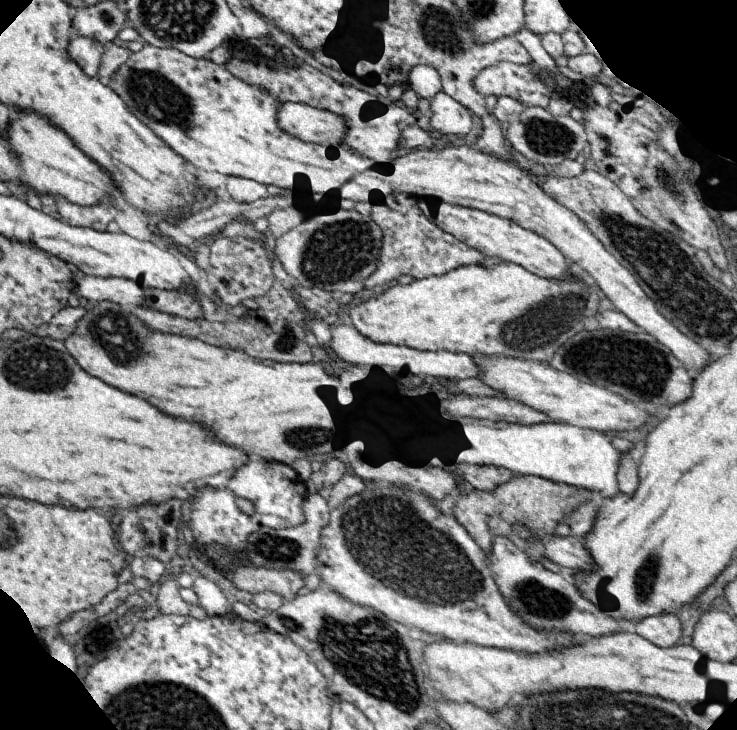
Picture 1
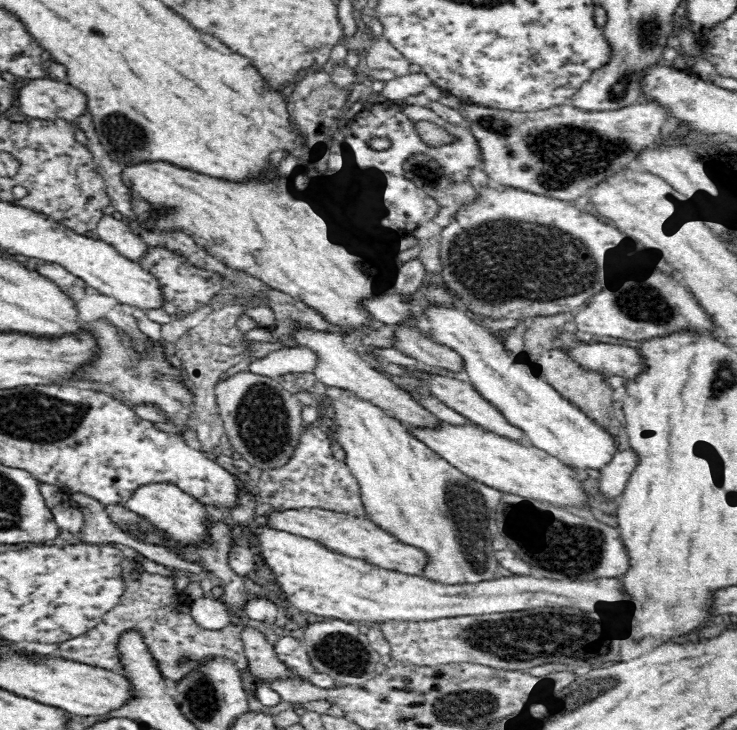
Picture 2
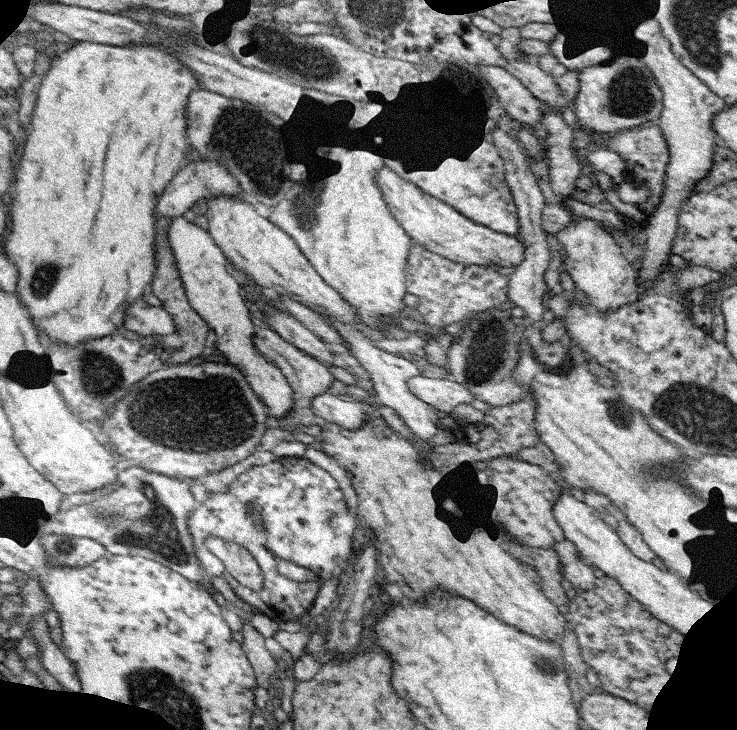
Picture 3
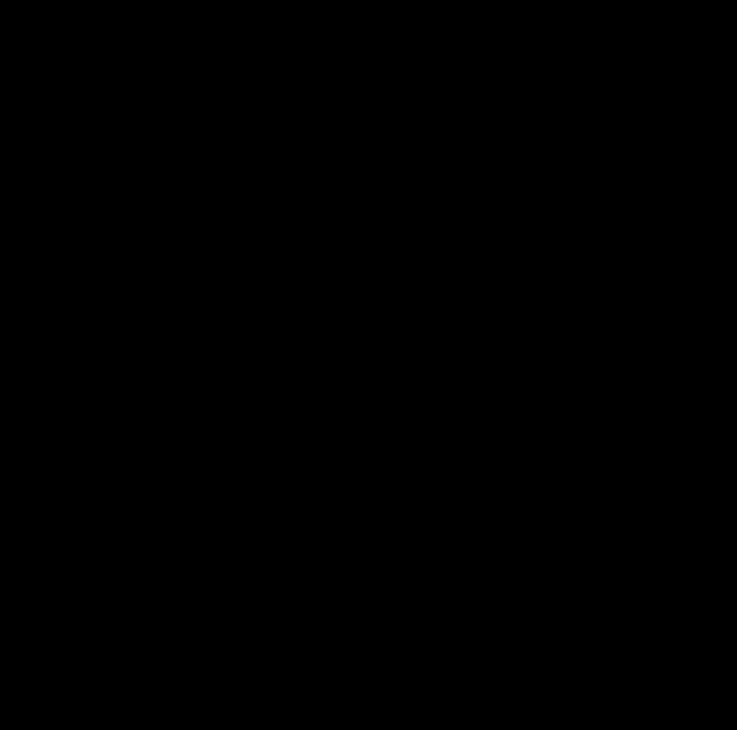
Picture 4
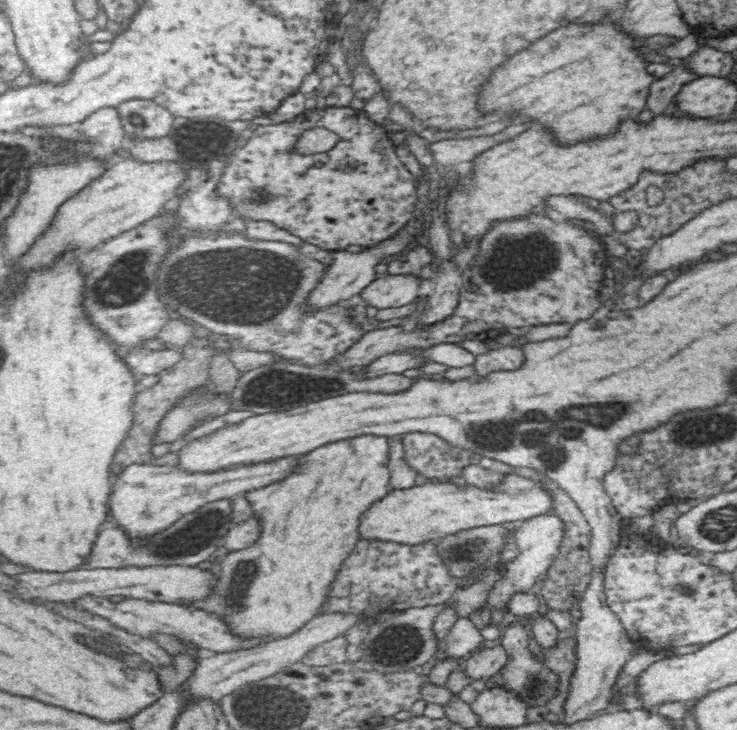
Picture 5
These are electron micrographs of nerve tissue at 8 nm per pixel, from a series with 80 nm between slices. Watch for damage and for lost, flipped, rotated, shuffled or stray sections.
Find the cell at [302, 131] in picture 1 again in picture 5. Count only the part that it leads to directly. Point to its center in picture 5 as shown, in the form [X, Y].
[540, 541]

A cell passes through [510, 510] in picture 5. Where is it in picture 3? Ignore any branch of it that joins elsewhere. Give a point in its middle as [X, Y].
[436, 225]

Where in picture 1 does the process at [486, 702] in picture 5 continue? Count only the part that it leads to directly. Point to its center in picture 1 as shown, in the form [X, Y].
[542, 11]

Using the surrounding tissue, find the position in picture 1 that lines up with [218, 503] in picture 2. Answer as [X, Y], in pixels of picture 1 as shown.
[354, 162]

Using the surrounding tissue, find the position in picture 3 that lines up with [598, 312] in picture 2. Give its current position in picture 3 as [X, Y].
[134, 363]

